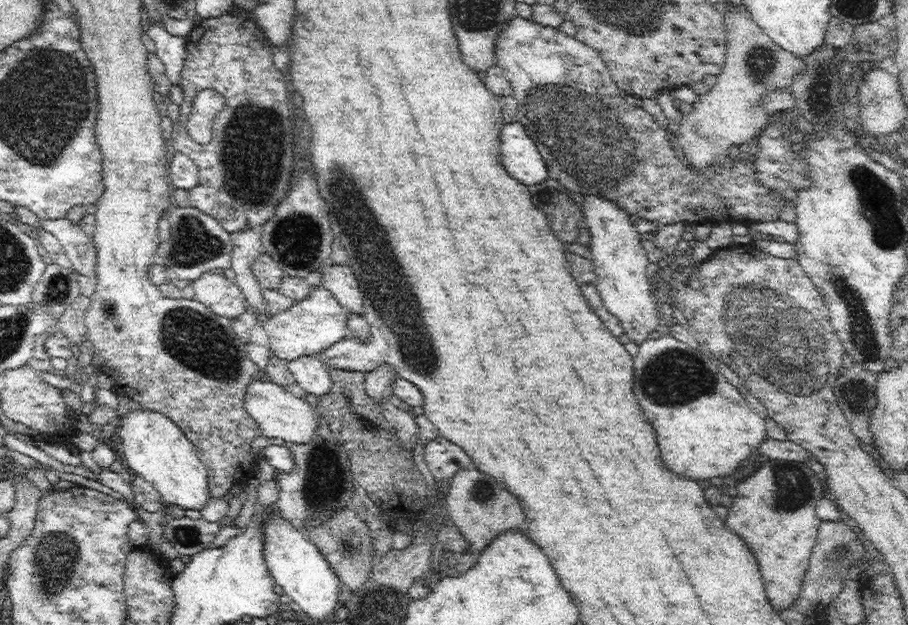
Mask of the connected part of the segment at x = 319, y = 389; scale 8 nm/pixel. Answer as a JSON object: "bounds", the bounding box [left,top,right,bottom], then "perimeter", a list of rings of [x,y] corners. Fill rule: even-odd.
{"bounds":[287,355,331,396],"perimeter":[[[304,355],[287,361],[293,382],[313,396],[325,395],[331,387],[330,371],[318,355]]]}

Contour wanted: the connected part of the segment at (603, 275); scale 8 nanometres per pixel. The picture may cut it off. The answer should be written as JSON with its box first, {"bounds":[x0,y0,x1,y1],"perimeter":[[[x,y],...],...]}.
{"bounds":[583,195,663,346],"perimeter":[[[602,195],[584,196],[583,213],[591,236],[589,249],[594,255],[591,261],[597,274],[593,283],[600,291],[604,306],[610,314],[618,317],[624,333],[639,346],[663,321],[658,317],[659,301],[654,295],[655,281],[646,276],[649,262],[636,223],[620,205]]]}

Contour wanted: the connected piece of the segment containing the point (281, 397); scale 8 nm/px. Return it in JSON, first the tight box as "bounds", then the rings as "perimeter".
{"bounds":[244,376,318,444],"perimeter":[[[261,376],[256,377],[247,386],[244,398],[244,408],[248,414],[256,420],[262,435],[270,438],[282,438],[287,443],[308,444],[316,435],[318,417],[316,409],[306,403],[303,397],[296,397],[279,384],[264,380]]]}

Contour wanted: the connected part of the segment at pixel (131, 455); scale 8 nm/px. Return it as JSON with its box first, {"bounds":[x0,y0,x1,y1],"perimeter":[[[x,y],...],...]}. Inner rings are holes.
{"bounds":[115,409,210,511],"perimeter":[[[138,409],[120,413],[117,419],[121,419],[115,431],[122,439],[119,457],[132,475],[148,481],[162,495],[165,504],[197,511],[207,506],[210,498],[207,469],[188,437],[170,417]]]}

